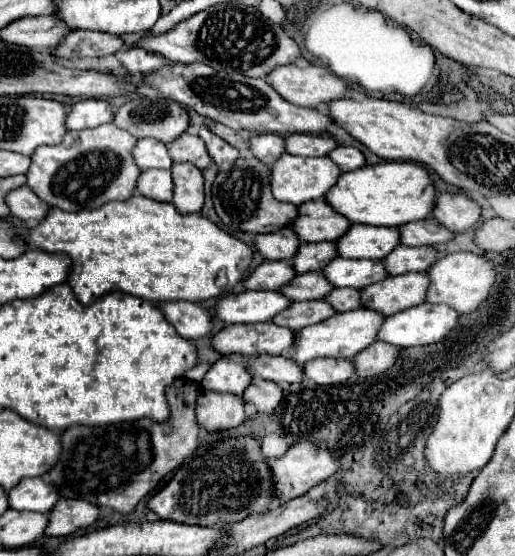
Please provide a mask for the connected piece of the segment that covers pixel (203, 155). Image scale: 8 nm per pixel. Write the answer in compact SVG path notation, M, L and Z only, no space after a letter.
M187 131L181 133L181 137L177 137L177 141L169 141L165 147L169 151L169 157L175 163L189 161L189 163L197 165L199 169L207 169L211 165L211 157L207 155L205 143L197 135L191 135Z

